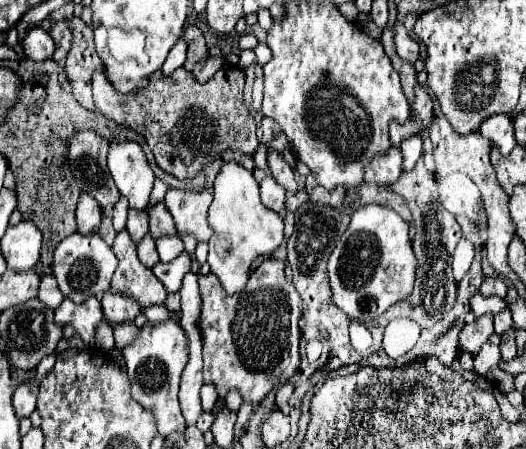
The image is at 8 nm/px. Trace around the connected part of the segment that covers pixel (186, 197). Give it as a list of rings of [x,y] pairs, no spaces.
[[[170,189],[164,197],[166,209],[170,211],[178,237],[194,235],[198,243],[206,243],[212,235],[208,227],[208,207],[212,203],[212,189],[204,191],[184,191]]]

